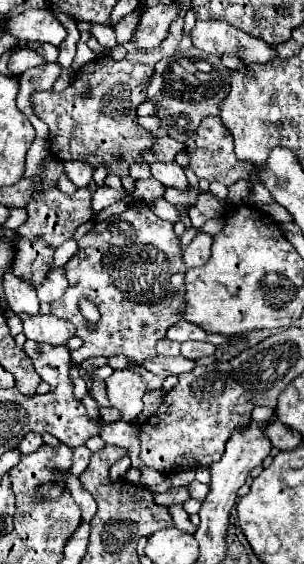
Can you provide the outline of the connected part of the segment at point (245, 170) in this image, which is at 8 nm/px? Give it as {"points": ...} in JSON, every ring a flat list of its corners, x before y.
{"points":[[206,117,198,131,186,141,188,147,188,157,190,157,190,167,196,173,198,179,206,179,206,181,220,181,222,185,232,185,238,179,248,179,248,175,252,173,254,165,248,161,240,161,234,155,234,137,230,135,230,131,226,131,224,123,220,117]]}

